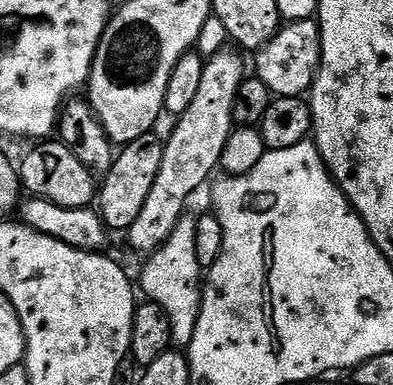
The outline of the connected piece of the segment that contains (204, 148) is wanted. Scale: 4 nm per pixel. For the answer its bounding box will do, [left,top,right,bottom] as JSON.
[131,48,246,249]

